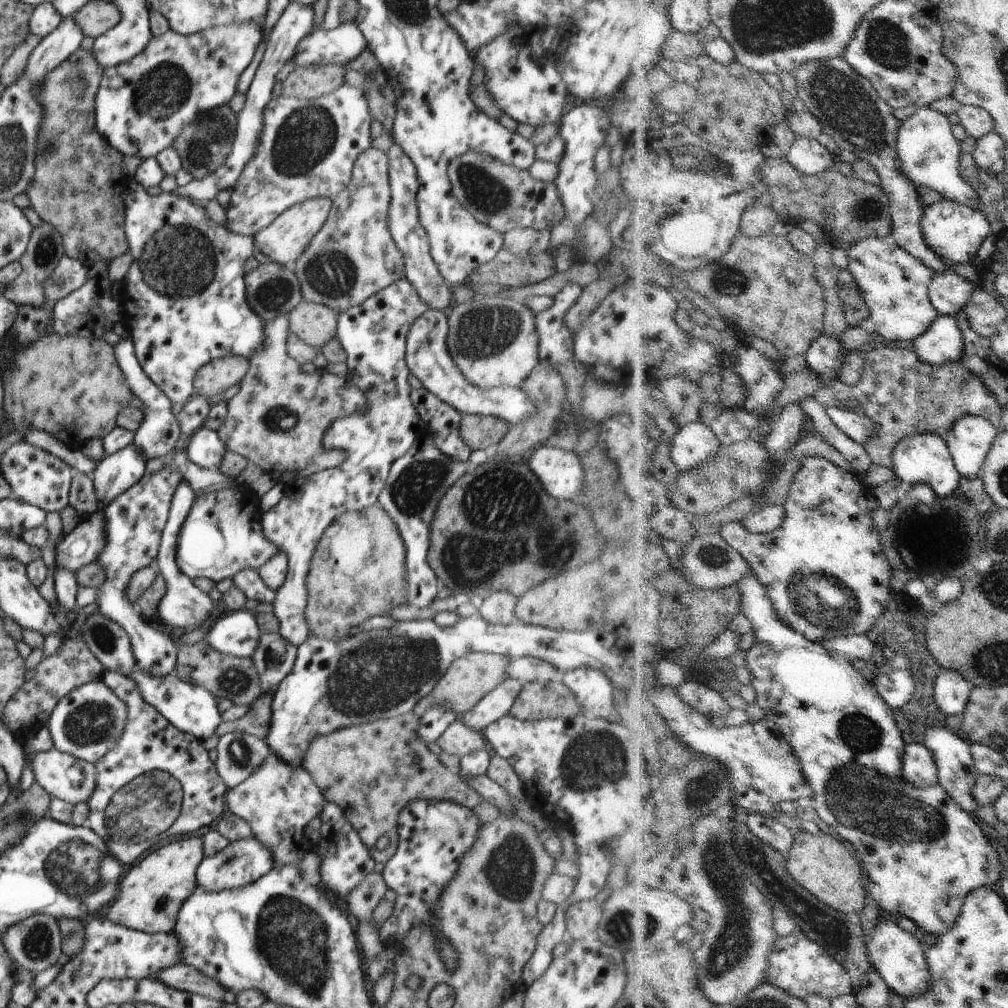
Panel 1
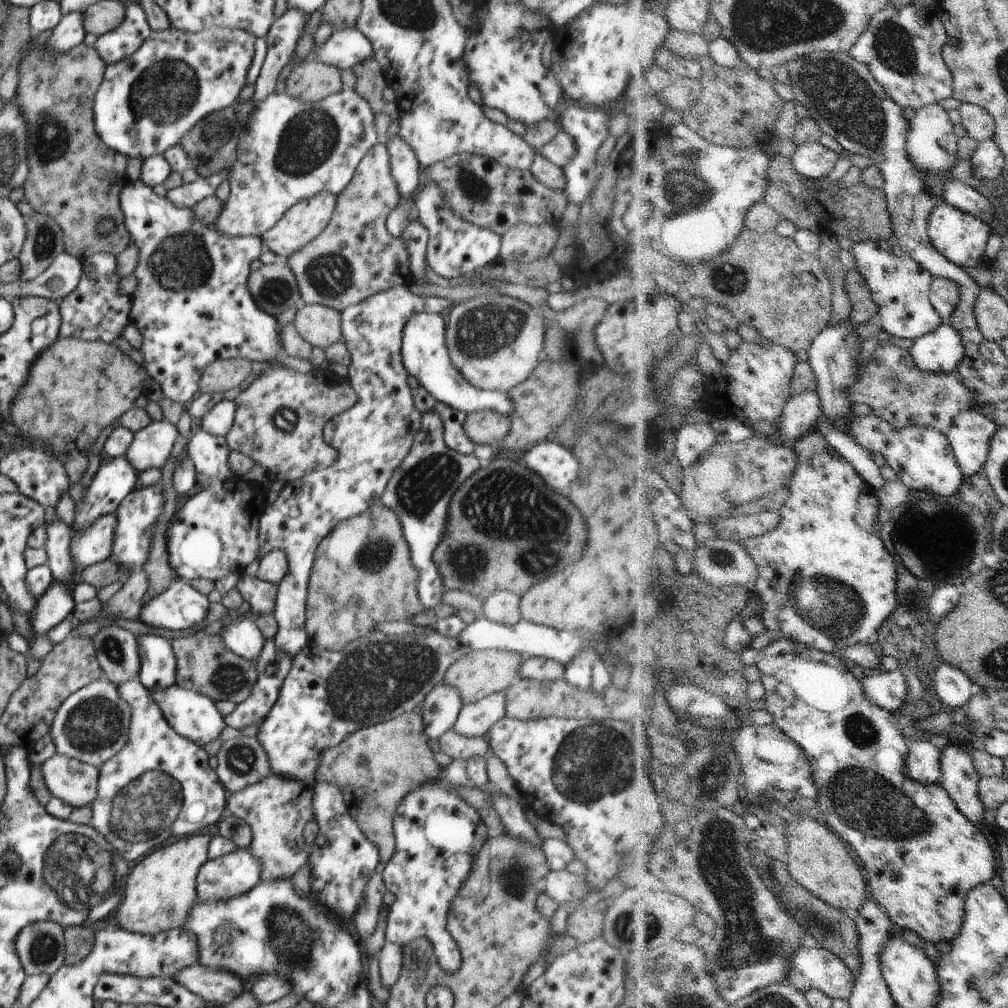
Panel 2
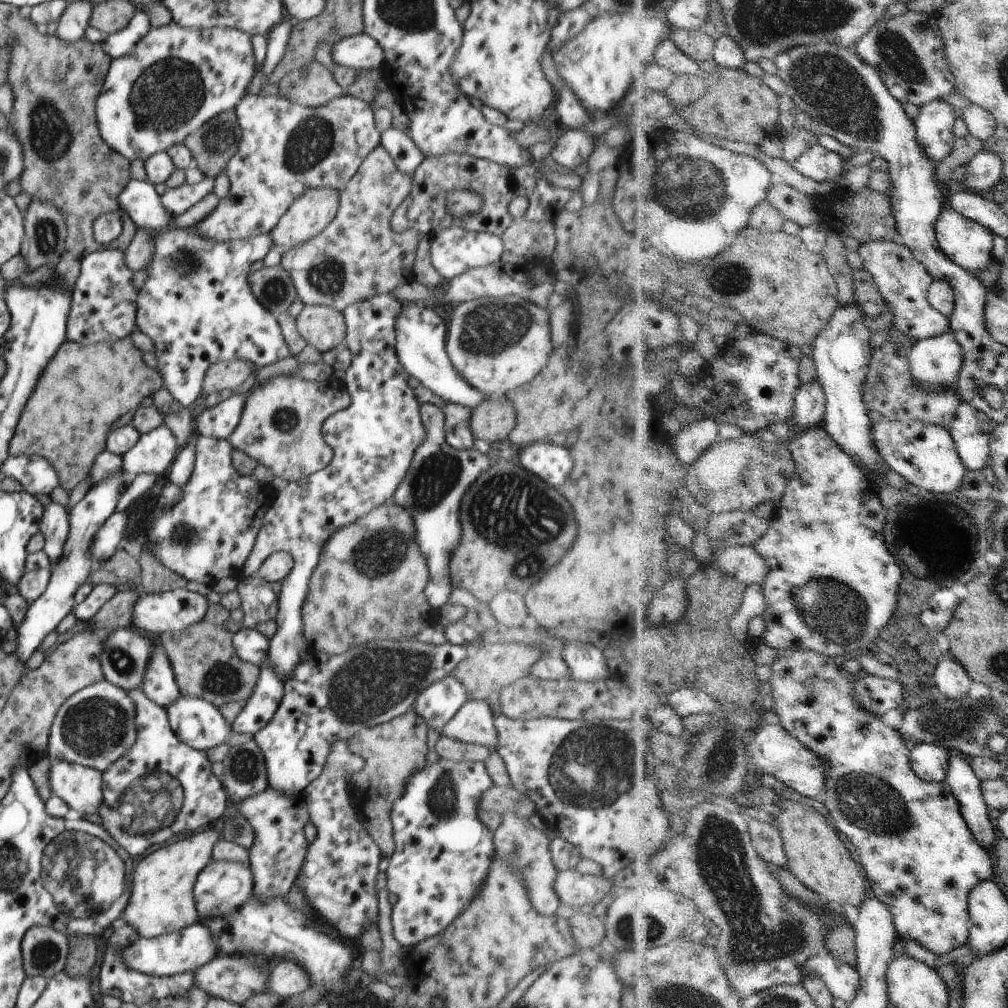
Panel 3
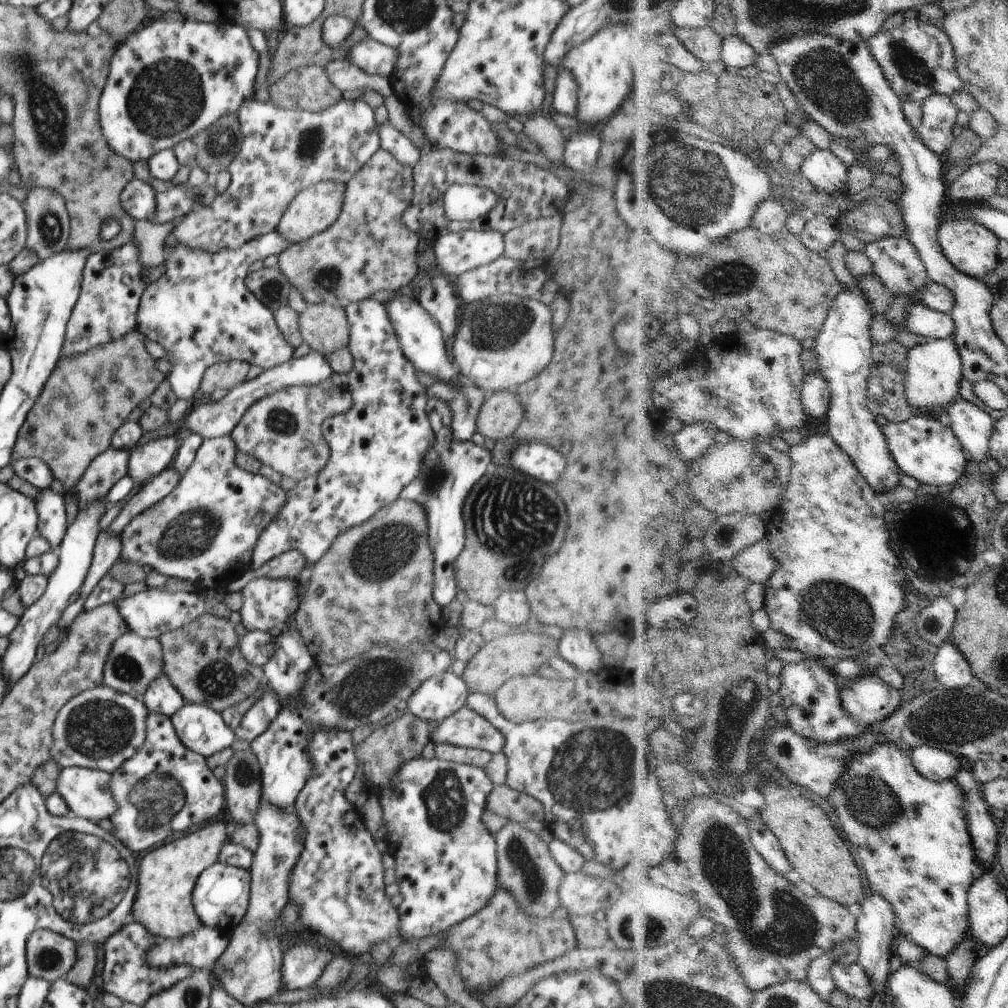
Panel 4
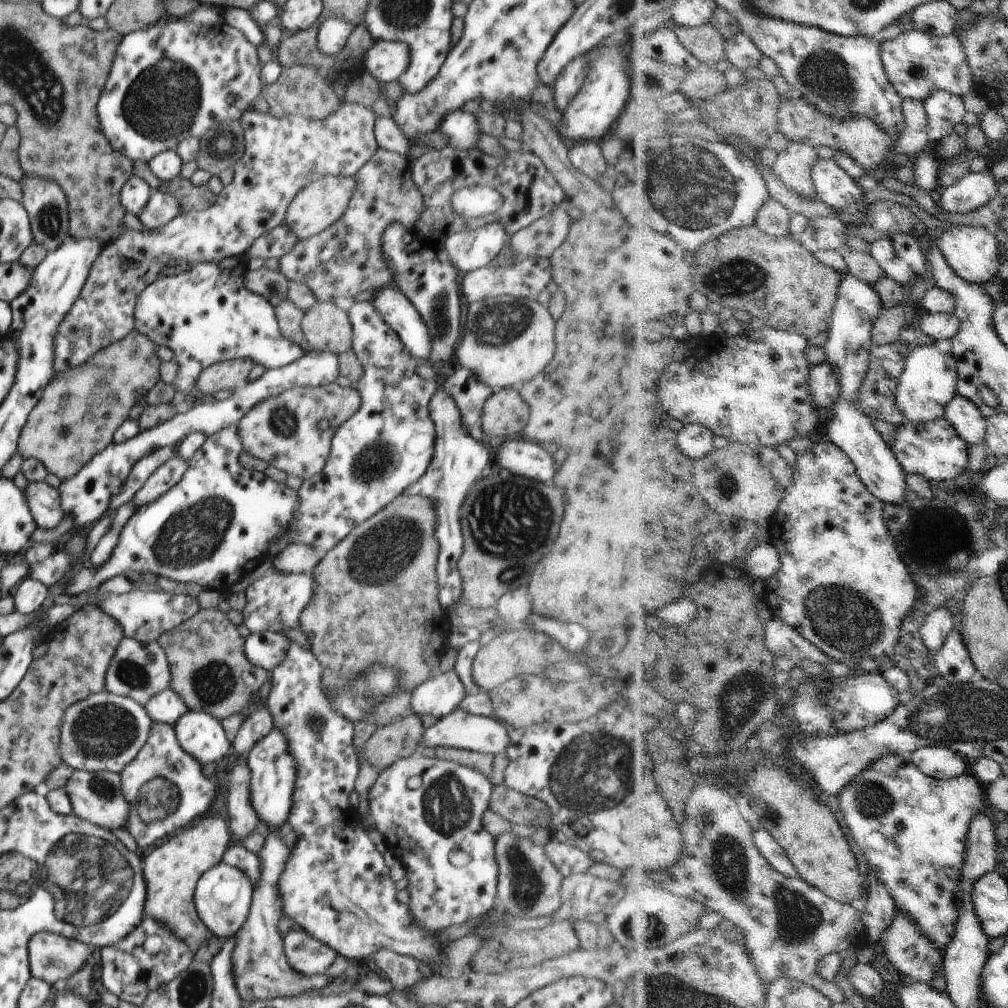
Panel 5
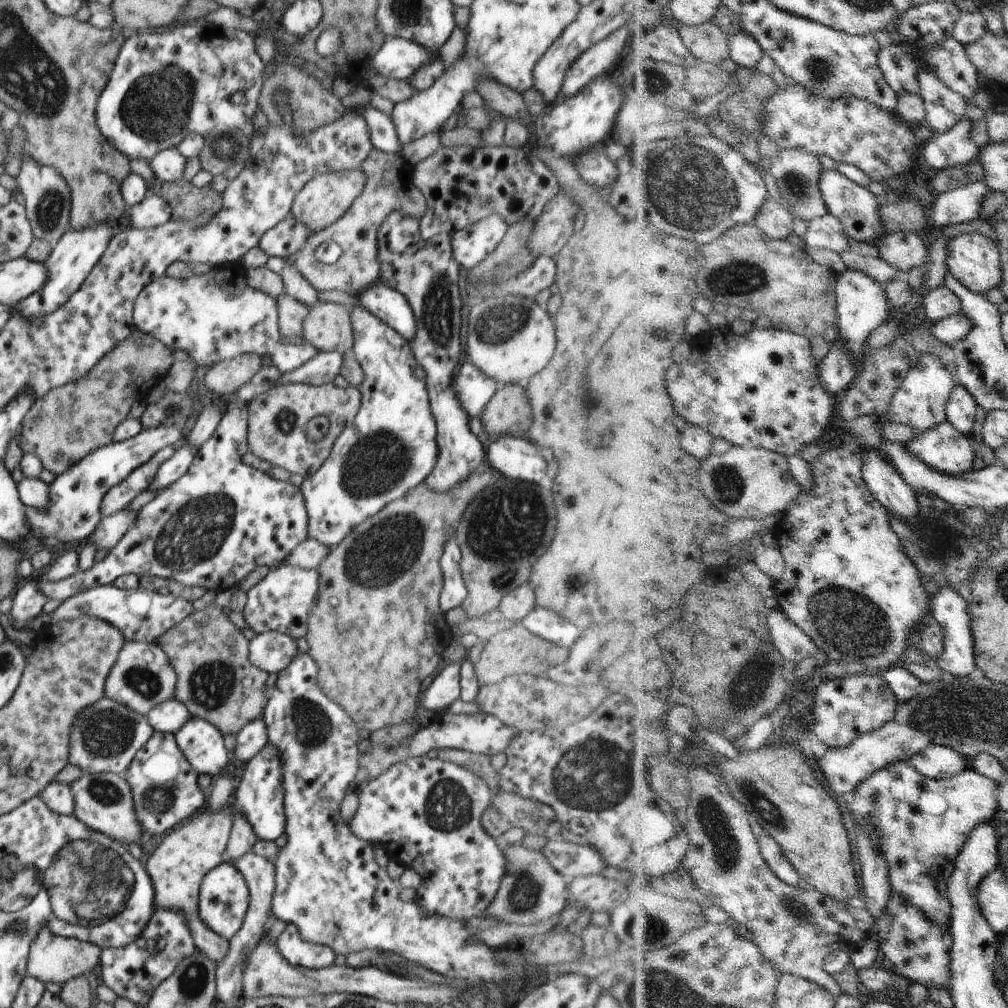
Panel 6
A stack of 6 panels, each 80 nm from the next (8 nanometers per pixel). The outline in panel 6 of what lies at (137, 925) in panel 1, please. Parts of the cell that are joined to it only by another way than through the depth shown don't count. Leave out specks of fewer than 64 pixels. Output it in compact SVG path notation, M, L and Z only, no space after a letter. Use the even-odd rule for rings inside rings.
M210 809L194 813L182 826L175 826L170 834L147 856L145 869L155 890L157 909L180 909L186 915L196 948L206 953L208 959L219 963L229 950L229 939L210 930L199 917L199 888L202 879L215 866L224 862L225 850L233 825L231 810L214 812Z

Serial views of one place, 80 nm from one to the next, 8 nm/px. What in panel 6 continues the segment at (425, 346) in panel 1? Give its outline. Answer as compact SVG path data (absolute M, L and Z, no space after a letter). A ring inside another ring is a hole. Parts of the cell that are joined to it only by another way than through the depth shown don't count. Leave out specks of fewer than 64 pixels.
M378 282L366 287L357 296L357 304L397 330L408 342L414 338L417 326L408 301L397 290Z

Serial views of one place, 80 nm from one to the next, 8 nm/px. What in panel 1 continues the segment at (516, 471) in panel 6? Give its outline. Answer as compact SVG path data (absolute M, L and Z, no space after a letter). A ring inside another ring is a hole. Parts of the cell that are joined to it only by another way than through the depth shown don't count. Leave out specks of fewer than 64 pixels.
M542 444L532 450L530 468L550 496L574 500L585 481L582 461L575 452Z

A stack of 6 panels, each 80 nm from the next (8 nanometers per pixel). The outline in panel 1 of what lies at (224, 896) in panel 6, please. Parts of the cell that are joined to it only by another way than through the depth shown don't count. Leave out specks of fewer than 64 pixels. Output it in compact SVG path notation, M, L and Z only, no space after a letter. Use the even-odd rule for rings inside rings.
M254 836L230 844L214 856L204 857L197 868L197 886L205 891L220 892L234 890L256 882L273 868L273 856L270 849L262 846Z

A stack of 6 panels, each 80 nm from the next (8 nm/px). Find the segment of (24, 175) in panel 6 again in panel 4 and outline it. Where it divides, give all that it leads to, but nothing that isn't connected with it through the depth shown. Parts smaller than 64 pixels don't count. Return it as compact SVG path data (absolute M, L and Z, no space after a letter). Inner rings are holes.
M30 187L23 207L27 218L26 249L34 251L41 261L67 248L70 231L69 212L62 195L49 188Z

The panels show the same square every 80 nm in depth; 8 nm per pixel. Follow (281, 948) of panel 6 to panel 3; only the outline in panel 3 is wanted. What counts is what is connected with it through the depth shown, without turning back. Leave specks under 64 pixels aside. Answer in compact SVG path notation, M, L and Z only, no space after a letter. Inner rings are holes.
M280 959L272 966L265 992L288 998L304 992L310 986L310 975L302 965L290 959Z

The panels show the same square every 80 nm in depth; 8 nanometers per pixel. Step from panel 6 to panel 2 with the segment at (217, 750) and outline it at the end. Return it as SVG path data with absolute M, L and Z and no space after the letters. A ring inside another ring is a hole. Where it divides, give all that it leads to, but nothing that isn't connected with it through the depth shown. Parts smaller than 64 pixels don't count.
M174 684L169 689L163 691L157 691L151 693L151 697L158 703L158 706L162 709L165 719L168 724L184 738L190 739L202 748L216 740L222 734L224 730L225 718L222 717L222 713L216 707L216 703L206 695L202 693L183 689Z

